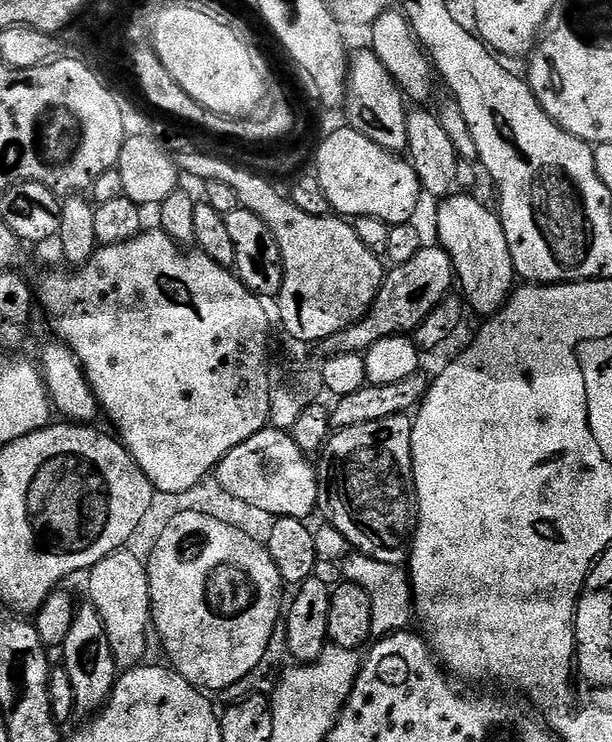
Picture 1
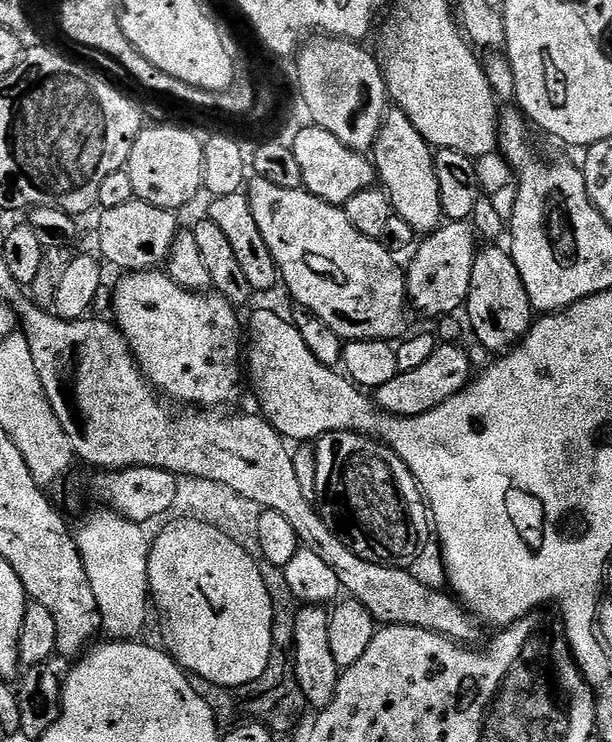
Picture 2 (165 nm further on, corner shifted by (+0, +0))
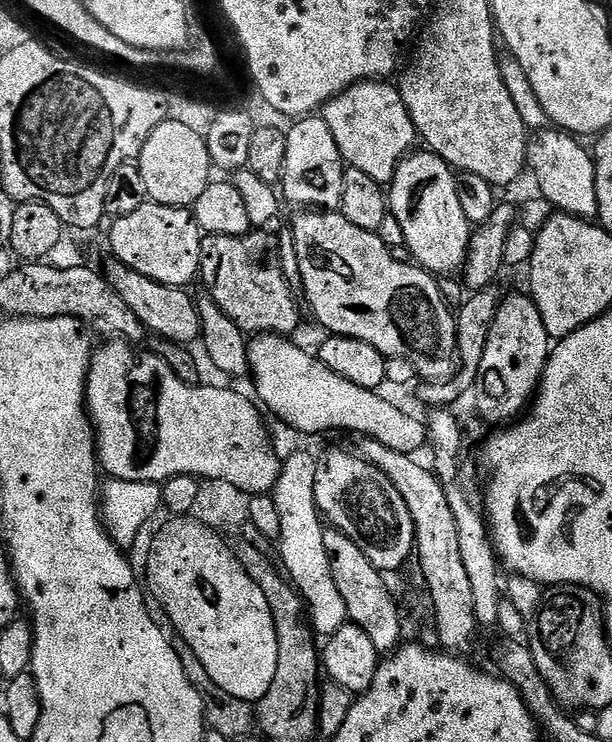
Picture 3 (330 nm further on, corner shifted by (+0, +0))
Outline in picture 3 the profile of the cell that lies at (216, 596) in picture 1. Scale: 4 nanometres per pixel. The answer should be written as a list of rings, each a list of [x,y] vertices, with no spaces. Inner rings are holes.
[[[177,516],[169,521],[152,540],[152,549],[148,552],[147,587],[150,592],[152,587],[157,602],[176,627],[175,635],[198,654],[204,672],[214,678],[216,685],[239,700],[260,701],[270,690],[278,669],[278,634],[263,590],[240,565],[235,551],[231,547],[228,549],[224,541],[227,539],[221,533],[188,516]]]

